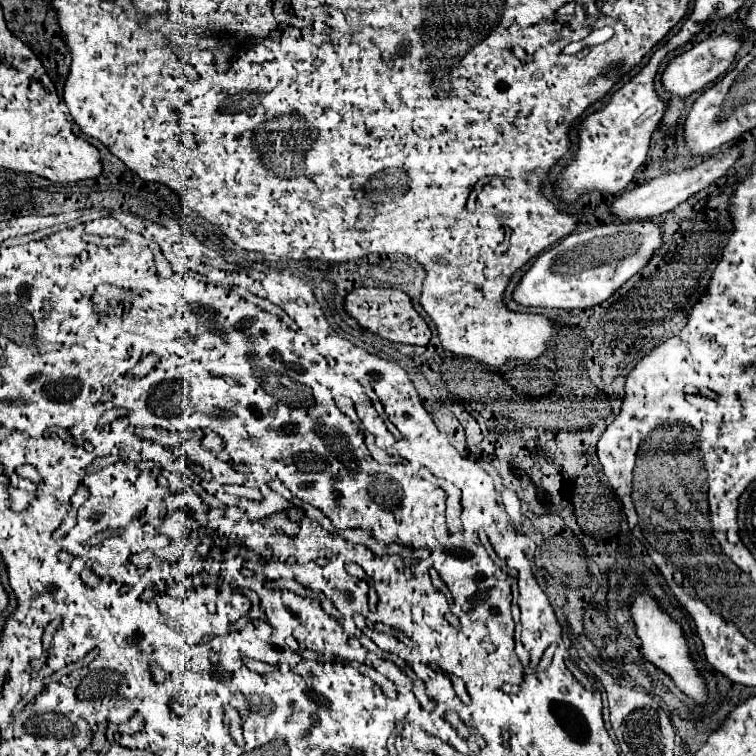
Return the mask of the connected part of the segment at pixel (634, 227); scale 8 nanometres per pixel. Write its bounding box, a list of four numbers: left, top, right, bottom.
[513,220,663,308]

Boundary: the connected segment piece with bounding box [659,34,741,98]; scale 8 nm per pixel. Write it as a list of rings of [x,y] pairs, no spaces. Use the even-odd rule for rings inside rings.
[[[733,34],[711,36],[707,40],[701,40],[691,50],[681,52],[667,64],[665,72],[659,78],[663,90],[667,90],[673,96],[681,96],[681,98],[693,94],[693,92],[699,92],[703,86],[715,82],[719,76],[723,76],[727,72],[727,68],[735,60],[735,54],[739,48],[741,48],[741,40],[739,40],[739,36],[733,36]]]

